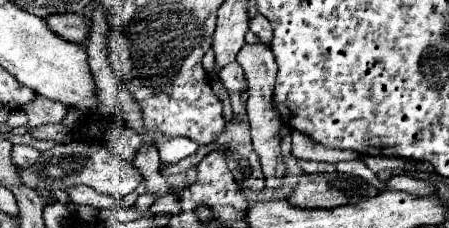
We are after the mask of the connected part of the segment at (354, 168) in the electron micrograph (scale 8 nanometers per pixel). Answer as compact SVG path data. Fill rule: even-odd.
M360 158L354 160L354 162L340 162L340 164L336 164L336 170L344 172L344 174L356 174L356 176L360 176L360 178L364 178L364 180L370 180L370 184L374 184L378 190L380 190L382 184L384 184L384 182L380 182L380 180L376 178L374 172L370 172L370 170L366 168L366 164L364 164Z

